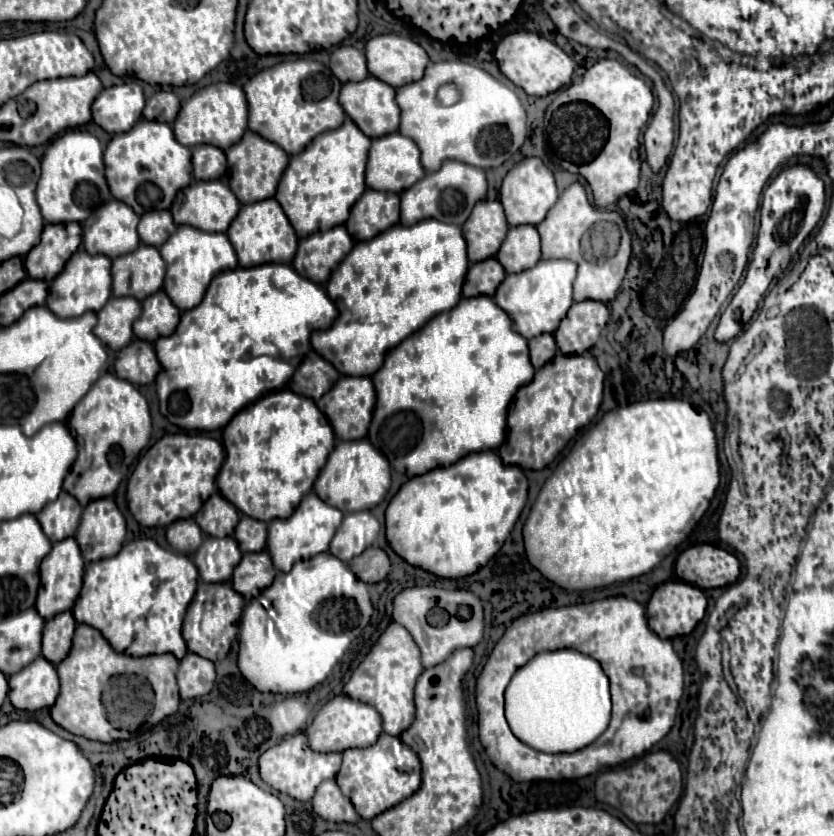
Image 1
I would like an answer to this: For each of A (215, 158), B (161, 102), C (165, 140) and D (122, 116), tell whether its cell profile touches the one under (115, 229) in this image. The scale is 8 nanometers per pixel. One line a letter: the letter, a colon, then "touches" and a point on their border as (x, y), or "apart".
A: apart
B: apart
C: touches (127, 205)
D: apart

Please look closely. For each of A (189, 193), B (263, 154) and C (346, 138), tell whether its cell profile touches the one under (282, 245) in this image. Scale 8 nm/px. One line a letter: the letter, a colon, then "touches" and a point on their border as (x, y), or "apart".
A: touches (233, 219)
B: touches (257, 201)
C: touches (287, 217)

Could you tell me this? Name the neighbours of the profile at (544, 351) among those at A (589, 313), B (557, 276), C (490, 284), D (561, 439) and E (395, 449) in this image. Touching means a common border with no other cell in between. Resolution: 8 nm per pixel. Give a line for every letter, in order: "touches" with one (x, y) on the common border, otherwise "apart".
A: touches (555, 341)
B: touches (539, 335)
C: apart
D: touches (548, 361)
E: touches (529, 355)

